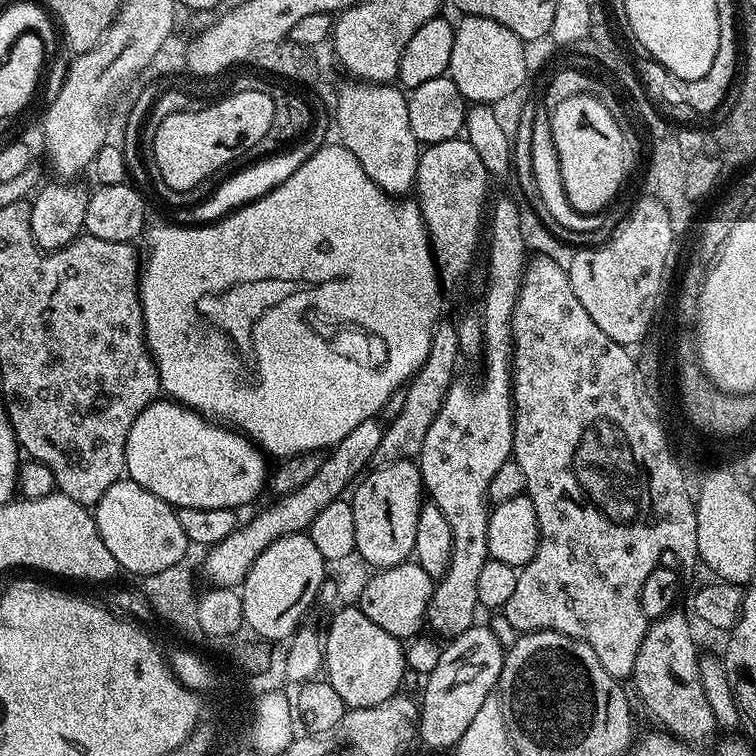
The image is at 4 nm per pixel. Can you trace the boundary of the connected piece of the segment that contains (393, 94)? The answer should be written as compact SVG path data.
M348 82L336 96L336 114L334 110L334 132L340 136L339 143L343 144L354 158L358 158L358 166L366 170L366 174L379 188L389 194L408 194L413 191L416 183L416 171L420 161L422 145L414 138L414 130L410 130L410 110L408 97L399 87L391 83L374 84L371 82Z

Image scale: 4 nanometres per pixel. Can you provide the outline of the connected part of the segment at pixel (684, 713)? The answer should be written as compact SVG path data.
M675 608L651 621L635 656L630 680L645 708L666 732L685 743L703 744L718 730L713 710L706 701L700 676L700 654L688 622L689 617Z

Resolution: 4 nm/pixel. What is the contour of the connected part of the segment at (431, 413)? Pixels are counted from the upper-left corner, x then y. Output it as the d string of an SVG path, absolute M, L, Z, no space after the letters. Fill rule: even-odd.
M439 321L433 329L427 360L421 368L417 369L417 374L412 377L405 389L406 396L402 411L396 420L385 427L382 441L374 450L374 456L371 458L369 464L371 469L419 457L430 423L434 422L434 418L441 412L442 402L445 401L446 394L449 392L449 386L456 378L454 372L458 354L461 355L461 352L456 324L453 321Z

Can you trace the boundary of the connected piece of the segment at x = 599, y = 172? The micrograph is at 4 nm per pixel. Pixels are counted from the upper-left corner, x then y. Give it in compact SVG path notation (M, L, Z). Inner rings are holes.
M567 98L551 109L554 146L561 164L562 186L570 205L580 212L603 213L607 204L622 192L625 183L624 136L610 110L594 105L593 99Z

